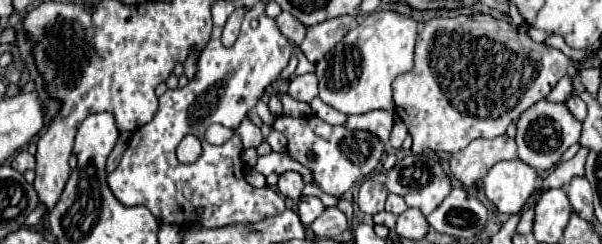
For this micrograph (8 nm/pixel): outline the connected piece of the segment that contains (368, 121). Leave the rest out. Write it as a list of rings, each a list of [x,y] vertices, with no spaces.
[[[375,109],[375,111],[361,113],[361,115],[349,115],[347,121],[345,121],[345,127],[351,129],[351,131],[355,131],[355,129],[371,131],[371,133],[379,135],[379,139],[383,139],[383,143],[387,143],[393,123],[395,123],[395,113],[393,111]]]

